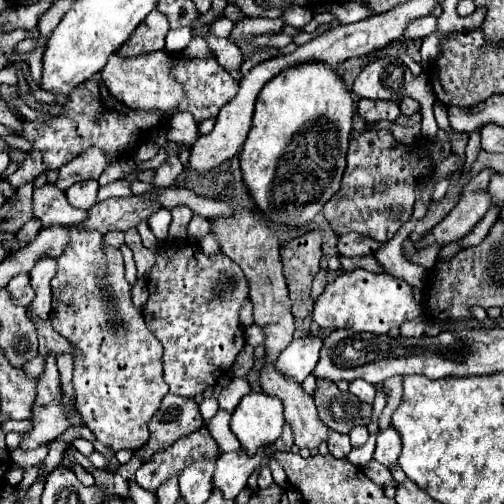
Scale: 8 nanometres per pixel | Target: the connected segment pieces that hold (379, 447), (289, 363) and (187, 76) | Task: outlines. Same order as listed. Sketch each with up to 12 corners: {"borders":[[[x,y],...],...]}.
{"borders":[[[392,426],[378,434],[374,460],[396,466],[402,450]],[[296,338],[274,362],[302,384],[312,374],[322,338]],[[172,56],[196,122],[216,118],[238,82],[214,56]]]}

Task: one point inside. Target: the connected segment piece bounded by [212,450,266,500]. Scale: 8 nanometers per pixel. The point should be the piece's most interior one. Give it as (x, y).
(233, 469)

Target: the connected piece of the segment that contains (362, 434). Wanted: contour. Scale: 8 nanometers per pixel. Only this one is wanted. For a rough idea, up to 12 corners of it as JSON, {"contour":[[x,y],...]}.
{"contour":[[366,426],[352,428],[352,448],[360,448],[368,440]]}

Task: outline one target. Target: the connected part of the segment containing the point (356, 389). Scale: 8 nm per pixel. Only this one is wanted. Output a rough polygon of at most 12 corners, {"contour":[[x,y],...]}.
{"contour":[[354,380],[350,392],[360,400],[372,404],[376,386]]}

